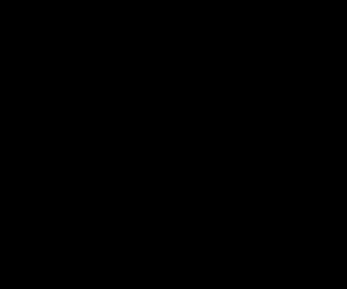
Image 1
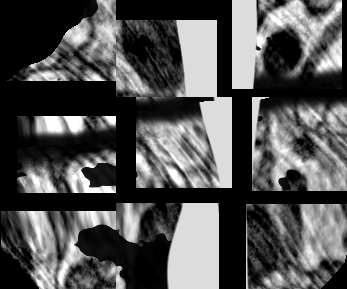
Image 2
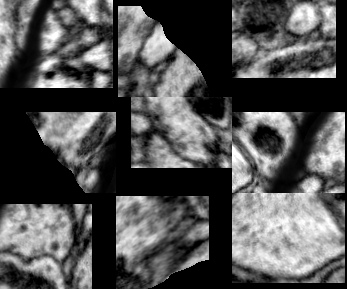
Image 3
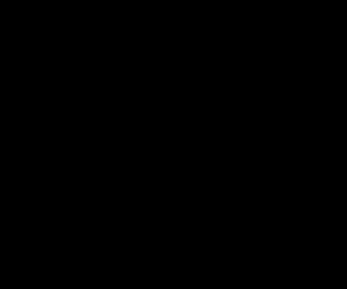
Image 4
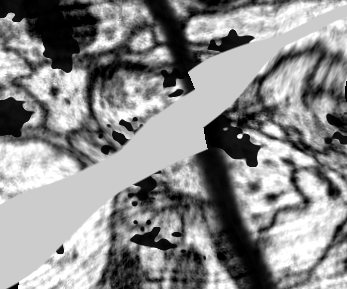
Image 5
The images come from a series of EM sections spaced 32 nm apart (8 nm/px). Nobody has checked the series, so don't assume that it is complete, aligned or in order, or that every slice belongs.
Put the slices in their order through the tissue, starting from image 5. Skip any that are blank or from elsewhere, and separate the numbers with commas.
5, 3, 2

